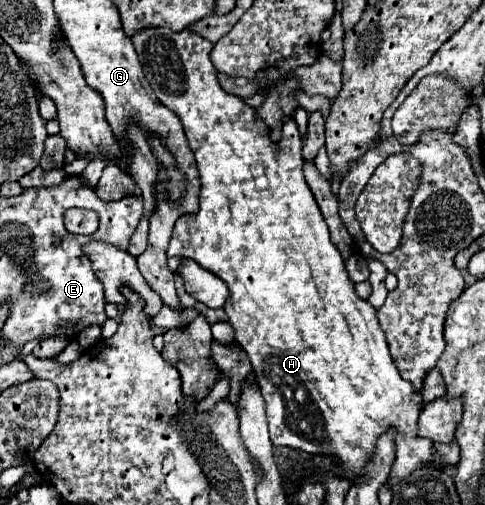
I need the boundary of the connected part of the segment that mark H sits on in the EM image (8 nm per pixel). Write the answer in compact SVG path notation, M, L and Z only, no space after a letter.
M143 27L139 31L135 31L135 35L131 37L133 41L133 47L139 55L139 61L145 69L145 77L149 81L149 85L153 87L155 95L159 97L159 101L169 107L183 123L185 127L185 135L187 135L187 141L191 145L191 151L195 155L195 163L197 163L197 169L199 169L199 179L201 179L201 191L199 191L199 211L189 215L189 217L179 217L177 223L175 223L175 229L173 229L173 235L171 235L171 241L169 241L169 249L167 249L167 255L173 257L173 255L179 255L179 257L187 257L187 259L193 259L197 261L203 269L215 273L219 279L223 279L231 291L227 303L223 305L227 317L229 317L229 323L231 327L235 329L235 341L239 341L239 345L247 351L249 359L251 359L251 365L253 365L253 371L255 371L255 379L261 387L261 395L265 399L265 409L267 409L267 421L269 421L269 435L271 435L271 443L273 445L289 445L289 447L295 447L295 449L303 449L307 453L321 453L321 455L335 455L341 463L343 463L343 477L349 479L351 483L355 483L355 479L361 475L363 471L363 465L365 461L371 457L371 451L375 451L375 441L377 437L389 429L389 427L395 427L397 429L397 437L395 437L395 447L397 447L397 459L393 463L393 469L391 469L391 477L389 477L389 485L393 483L399 483L401 479L405 479L411 471L419 469L423 463L427 463L433 455L433 443L429 439L423 439L417 435L417 417L419 417L419 411L423 407L421 403L421 395L417 395L413 391L413 385L409 381L405 381L391 355L389 355L389 347L387 347L387 339L385 339L385 333L377 321L377 315L375 315L375 307L357 297L355 291L351 289L353 287L353 281L347 277L347 271L345 271L345 263L343 263L343 257L341 253L337 251L337 247L331 243L329 239L329 229L325 225L325 219L317 207L317 201L311 193L311 189L307 187L305 183L305 177L303 177L303 171L301 171L301 165L303 165L303 157L301 157L301 135L299 135L299 129L297 129L297 123L293 117L287 117L283 127L281 127L281 139L275 143L271 139L271 131L269 127L255 115L255 109L251 105L247 105L241 97L237 95L229 95L223 91L223 87L219 85L219 79L217 79L217 71L213 67L213 63L209 61L209 53L213 49L213 43L197 33L193 33L191 29L183 29L179 33L173 33L169 27Z

